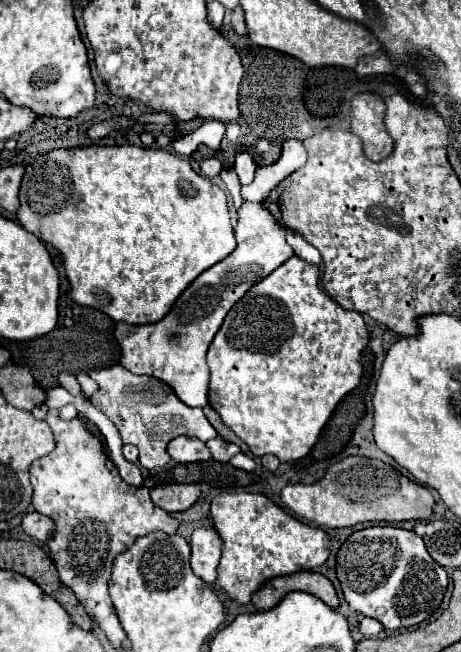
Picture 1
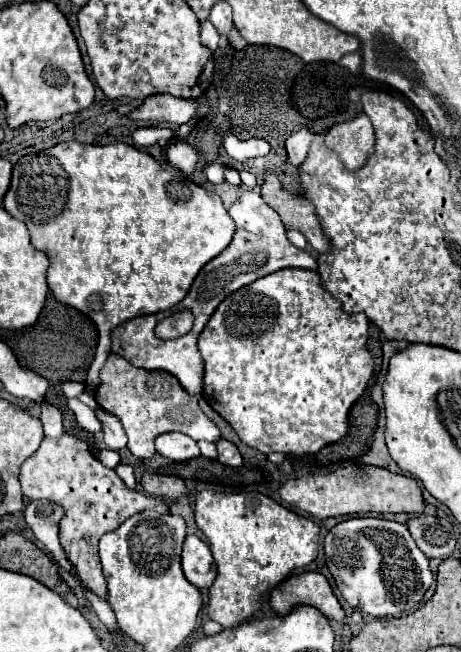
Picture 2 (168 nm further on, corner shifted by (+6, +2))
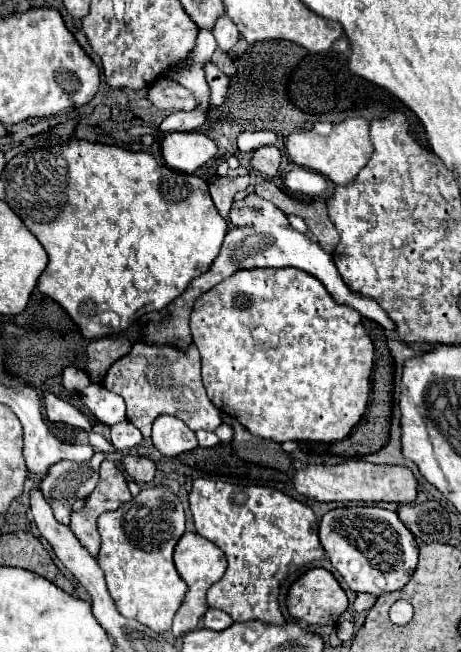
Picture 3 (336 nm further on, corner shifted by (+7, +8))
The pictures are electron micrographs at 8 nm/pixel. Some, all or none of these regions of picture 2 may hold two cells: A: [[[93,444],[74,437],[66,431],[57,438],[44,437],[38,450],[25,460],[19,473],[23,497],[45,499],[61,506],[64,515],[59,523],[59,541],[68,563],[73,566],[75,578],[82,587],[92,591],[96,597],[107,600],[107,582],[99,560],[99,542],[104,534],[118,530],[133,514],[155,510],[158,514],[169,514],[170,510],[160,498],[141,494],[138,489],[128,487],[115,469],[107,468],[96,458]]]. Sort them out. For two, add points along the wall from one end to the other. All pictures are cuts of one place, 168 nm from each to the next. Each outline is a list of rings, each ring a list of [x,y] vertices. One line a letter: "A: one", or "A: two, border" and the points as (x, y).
A: one

